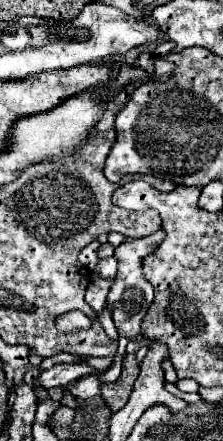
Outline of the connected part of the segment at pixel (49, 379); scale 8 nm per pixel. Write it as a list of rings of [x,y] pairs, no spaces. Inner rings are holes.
[[[83,358],[75,364],[59,364],[59,366],[53,366],[51,370],[43,372],[39,376],[39,382],[47,388],[53,388],[53,386],[67,386],[71,382],[75,382],[77,378],[85,376],[85,374],[93,374],[95,368],[91,368]]]

